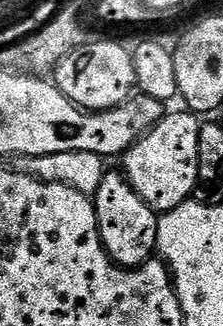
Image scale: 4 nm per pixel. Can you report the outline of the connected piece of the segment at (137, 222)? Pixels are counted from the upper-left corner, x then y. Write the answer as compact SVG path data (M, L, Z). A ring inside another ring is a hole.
M105 170L102 185L98 185L94 196L100 240L112 262L119 267L141 267L157 254L158 215L150 204L138 197L138 193L130 185L128 176L119 170L116 171Z

